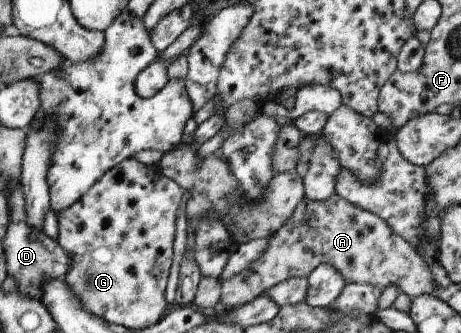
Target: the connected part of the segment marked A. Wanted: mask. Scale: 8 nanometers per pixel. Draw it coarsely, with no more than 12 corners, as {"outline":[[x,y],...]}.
{"outline":[[303,197],[220,308],[328,264],[345,283],[434,293],[430,268],[376,214]]}

